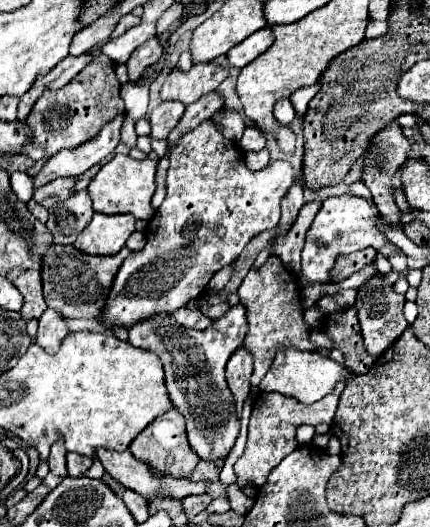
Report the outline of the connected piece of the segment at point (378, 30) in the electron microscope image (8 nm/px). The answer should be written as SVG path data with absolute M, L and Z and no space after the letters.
M371 20L369 24L367 24L367 30L365 30L365 38L375 38L375 36L381 36L383 32L387 30L387 22L383 22L383 20Z

